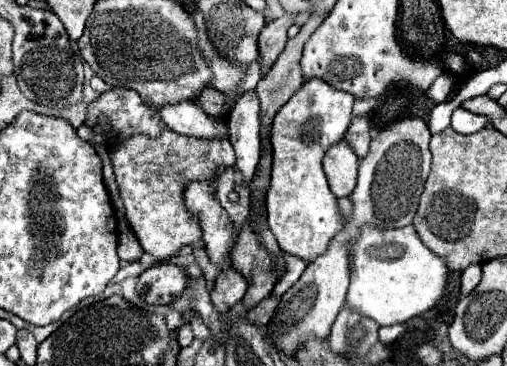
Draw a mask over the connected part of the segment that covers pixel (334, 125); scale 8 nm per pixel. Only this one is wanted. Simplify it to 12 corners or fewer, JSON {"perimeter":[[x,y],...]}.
{"perimeter":[[312,78],[274,116],[268,222],[312,264],[346,220],[322,172],[354,98]]}

